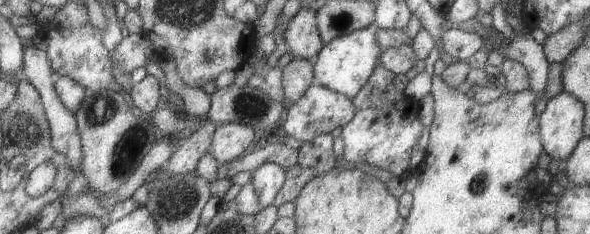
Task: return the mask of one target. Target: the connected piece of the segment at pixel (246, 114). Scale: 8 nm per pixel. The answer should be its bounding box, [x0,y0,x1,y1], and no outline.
[211,84,287,138]

